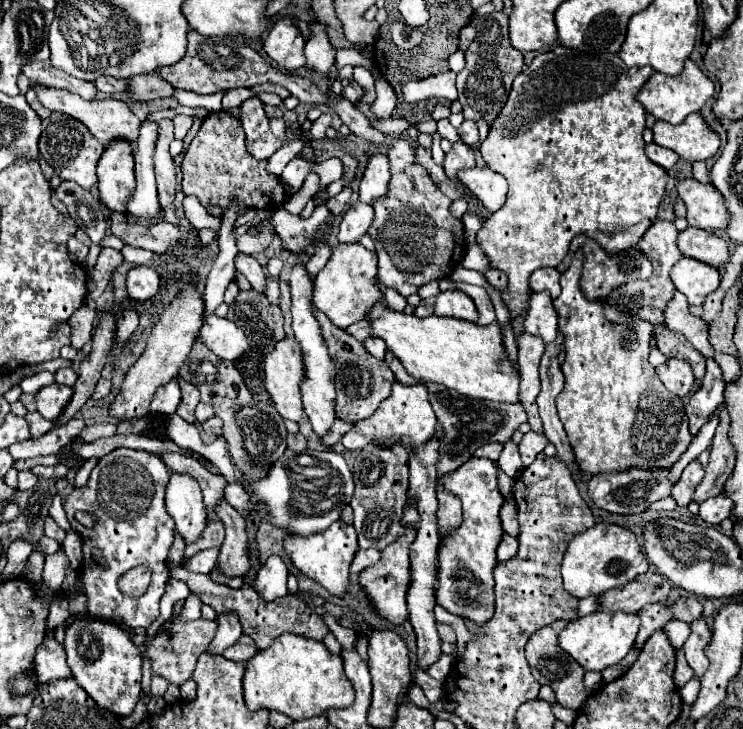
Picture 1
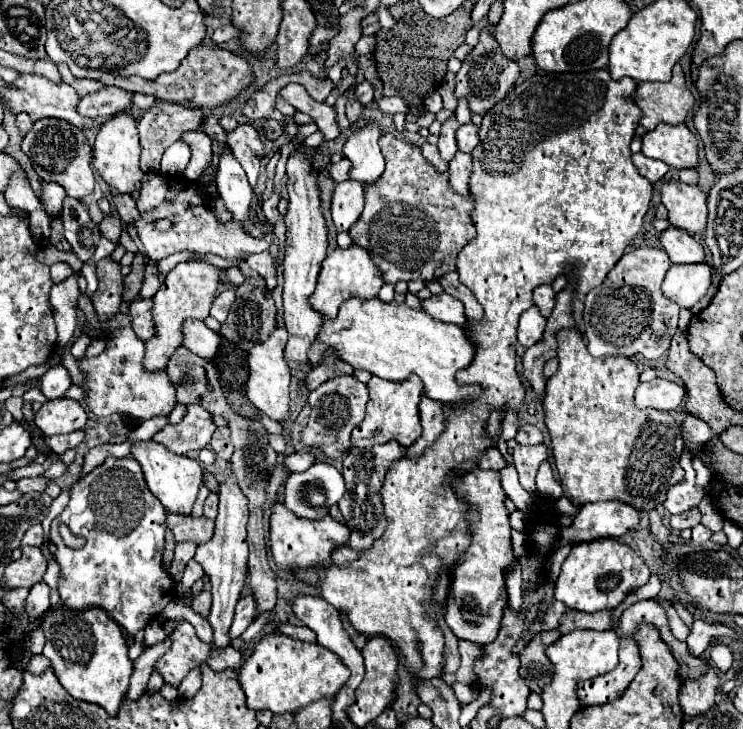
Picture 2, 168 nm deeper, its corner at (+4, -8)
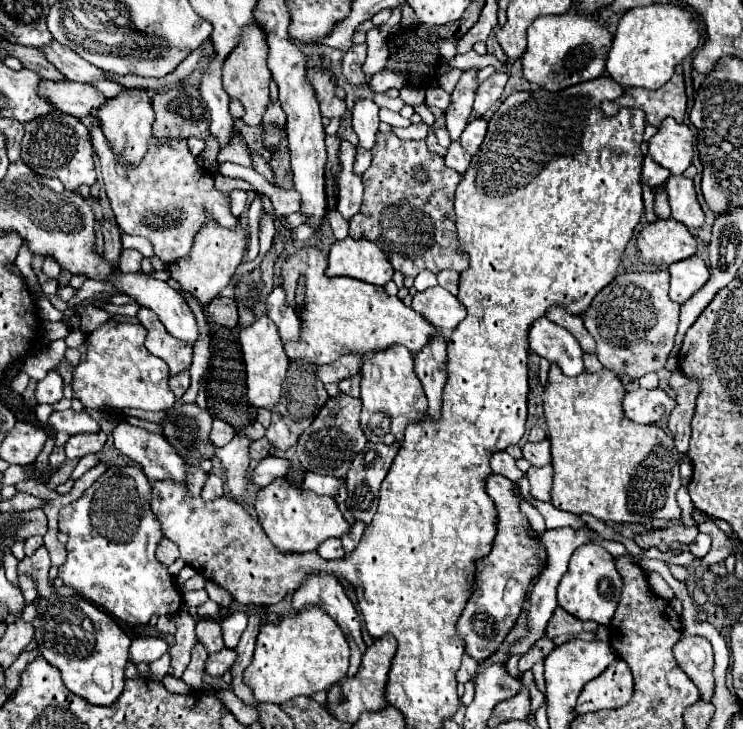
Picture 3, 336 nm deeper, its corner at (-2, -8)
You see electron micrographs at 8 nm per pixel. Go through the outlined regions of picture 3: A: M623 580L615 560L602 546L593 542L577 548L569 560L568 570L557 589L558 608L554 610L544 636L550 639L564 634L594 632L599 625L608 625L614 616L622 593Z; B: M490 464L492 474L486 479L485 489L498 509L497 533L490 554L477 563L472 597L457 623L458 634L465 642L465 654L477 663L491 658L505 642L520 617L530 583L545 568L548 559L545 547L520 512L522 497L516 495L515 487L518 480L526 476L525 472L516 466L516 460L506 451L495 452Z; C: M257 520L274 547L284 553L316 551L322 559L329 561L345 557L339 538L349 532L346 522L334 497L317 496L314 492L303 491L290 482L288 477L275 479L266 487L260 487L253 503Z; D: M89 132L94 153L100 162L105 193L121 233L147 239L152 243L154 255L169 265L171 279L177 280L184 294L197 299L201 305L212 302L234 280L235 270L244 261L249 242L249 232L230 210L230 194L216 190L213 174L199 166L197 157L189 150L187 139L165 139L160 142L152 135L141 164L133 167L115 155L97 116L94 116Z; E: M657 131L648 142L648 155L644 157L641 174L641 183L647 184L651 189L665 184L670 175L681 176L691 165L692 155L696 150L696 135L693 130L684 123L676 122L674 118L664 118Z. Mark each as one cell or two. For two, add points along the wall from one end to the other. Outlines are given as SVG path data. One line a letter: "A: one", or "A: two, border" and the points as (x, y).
A: two, border (559, 605), (579, 619), (593, 621), (598, 625)
B: two, border (492, 473), (506, 477), (515, 486)
C: two, border (338, 539), (334, 537), (327, 538), (315, 550)
D: two, border (238, 221), (234, 227), (226, 227), (208, 219), (193, 236), (189, 250), (168, 264)
E: two, border (648, 155), (665, 167), (671, 174)

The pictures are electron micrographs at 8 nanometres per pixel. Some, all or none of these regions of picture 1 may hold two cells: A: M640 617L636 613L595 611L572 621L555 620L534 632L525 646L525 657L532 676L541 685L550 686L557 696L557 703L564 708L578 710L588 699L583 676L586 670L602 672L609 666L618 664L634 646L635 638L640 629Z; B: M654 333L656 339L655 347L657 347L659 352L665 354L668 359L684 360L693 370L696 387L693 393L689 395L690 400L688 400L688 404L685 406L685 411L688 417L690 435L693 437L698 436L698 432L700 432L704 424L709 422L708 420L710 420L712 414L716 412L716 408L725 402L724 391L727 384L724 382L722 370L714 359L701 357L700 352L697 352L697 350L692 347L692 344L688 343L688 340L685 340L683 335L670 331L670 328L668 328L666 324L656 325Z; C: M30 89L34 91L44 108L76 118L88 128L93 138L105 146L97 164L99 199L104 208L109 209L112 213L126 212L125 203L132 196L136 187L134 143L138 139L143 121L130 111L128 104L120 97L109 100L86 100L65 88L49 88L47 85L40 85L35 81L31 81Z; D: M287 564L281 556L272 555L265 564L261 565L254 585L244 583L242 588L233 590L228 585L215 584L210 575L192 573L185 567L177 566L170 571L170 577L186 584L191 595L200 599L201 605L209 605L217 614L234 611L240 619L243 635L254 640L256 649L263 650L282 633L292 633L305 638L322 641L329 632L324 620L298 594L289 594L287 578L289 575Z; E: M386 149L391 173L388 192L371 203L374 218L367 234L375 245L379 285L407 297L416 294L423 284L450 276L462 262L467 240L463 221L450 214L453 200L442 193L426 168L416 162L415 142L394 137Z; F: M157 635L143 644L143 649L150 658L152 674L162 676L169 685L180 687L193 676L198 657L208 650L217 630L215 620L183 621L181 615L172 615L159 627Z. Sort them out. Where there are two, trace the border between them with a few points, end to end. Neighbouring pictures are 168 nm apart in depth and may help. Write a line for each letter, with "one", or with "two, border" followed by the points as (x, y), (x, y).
A: two, border (568, 621), (557, 635), (557, 643), (584, 671)
B: two, border (705, 359), (704, 375), (702, 380), (696, 384)
C: two, border (133, 144), (127, 139), (120, 137), (110, 141), (105, 146)
D: two, border (253, 587), (258, 595), (266, 601), (271, 601), (288, 593)
E: one
F: one

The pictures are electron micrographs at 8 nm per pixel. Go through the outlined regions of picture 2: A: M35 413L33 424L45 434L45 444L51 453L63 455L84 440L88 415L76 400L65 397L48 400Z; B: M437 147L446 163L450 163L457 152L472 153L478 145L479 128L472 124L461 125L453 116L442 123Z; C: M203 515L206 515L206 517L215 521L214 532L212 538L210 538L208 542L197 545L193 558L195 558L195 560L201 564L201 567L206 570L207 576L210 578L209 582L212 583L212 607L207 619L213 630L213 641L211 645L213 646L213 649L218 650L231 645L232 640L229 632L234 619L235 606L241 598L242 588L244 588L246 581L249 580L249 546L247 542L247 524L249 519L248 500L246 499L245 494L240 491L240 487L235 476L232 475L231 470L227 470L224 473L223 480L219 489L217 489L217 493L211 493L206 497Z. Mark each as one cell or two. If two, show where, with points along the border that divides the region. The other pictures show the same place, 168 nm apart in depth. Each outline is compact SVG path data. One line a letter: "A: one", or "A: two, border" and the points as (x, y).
A: two, border (83, 429), (75, 429), (70, 433), (52, 434), (46, 437)
B: two, border (461, 125), (454, 133), (459, 151)
C: two, border (217, 493), (218, 511), (215, 520)

